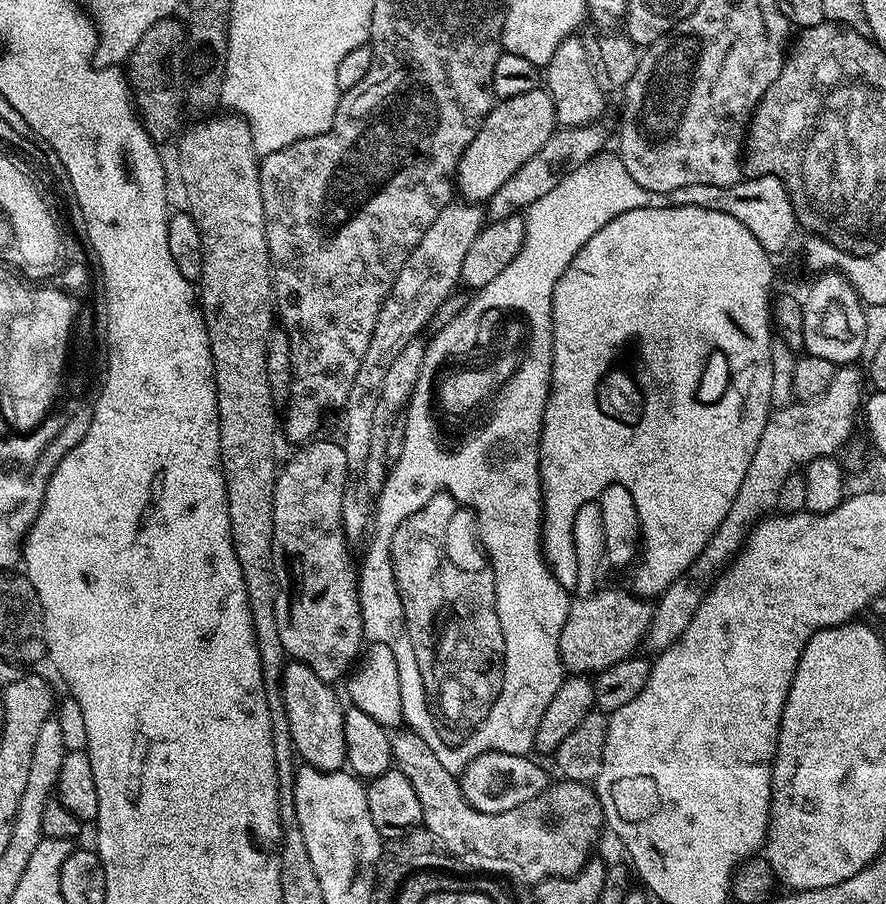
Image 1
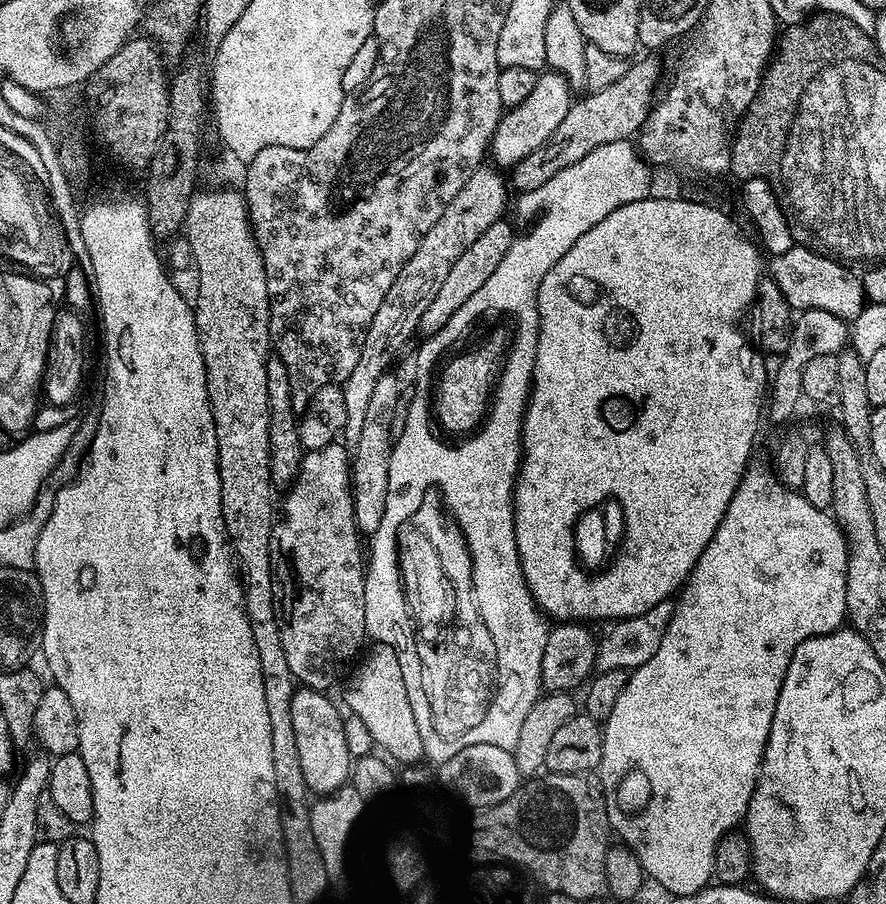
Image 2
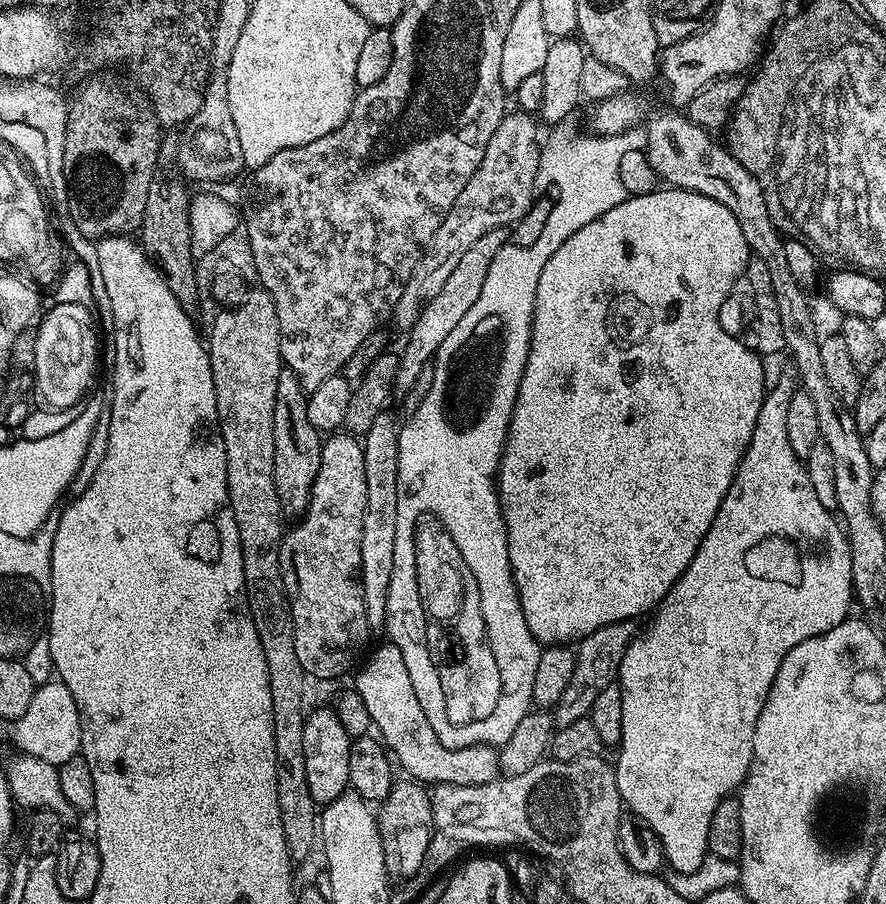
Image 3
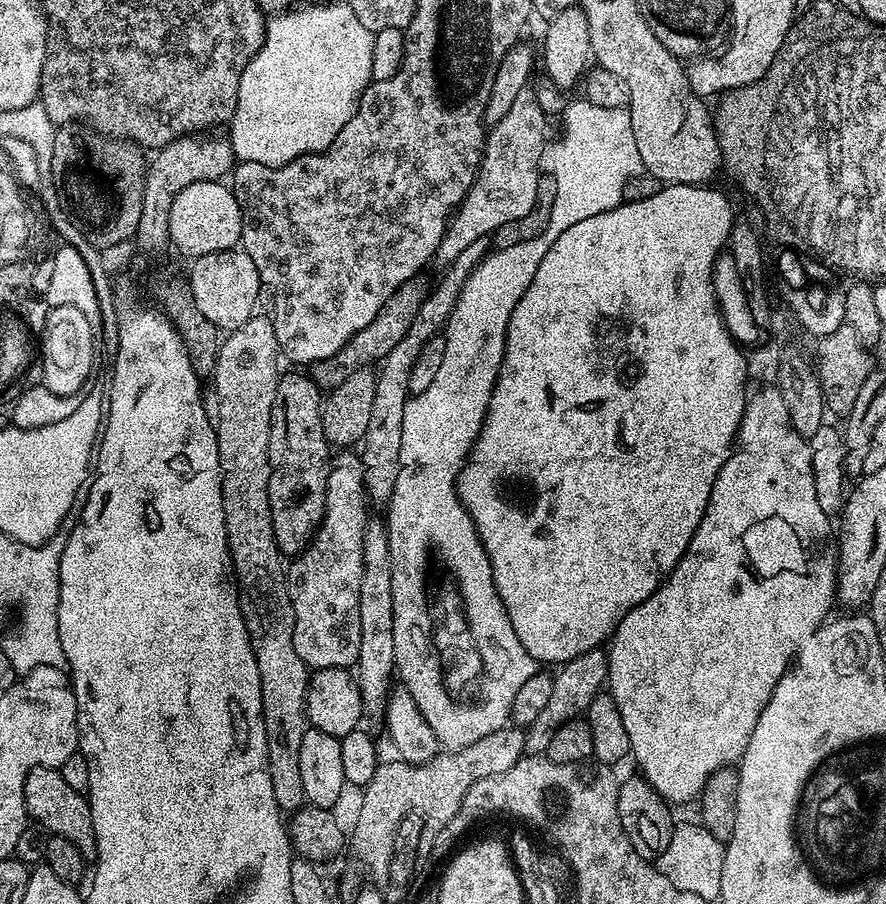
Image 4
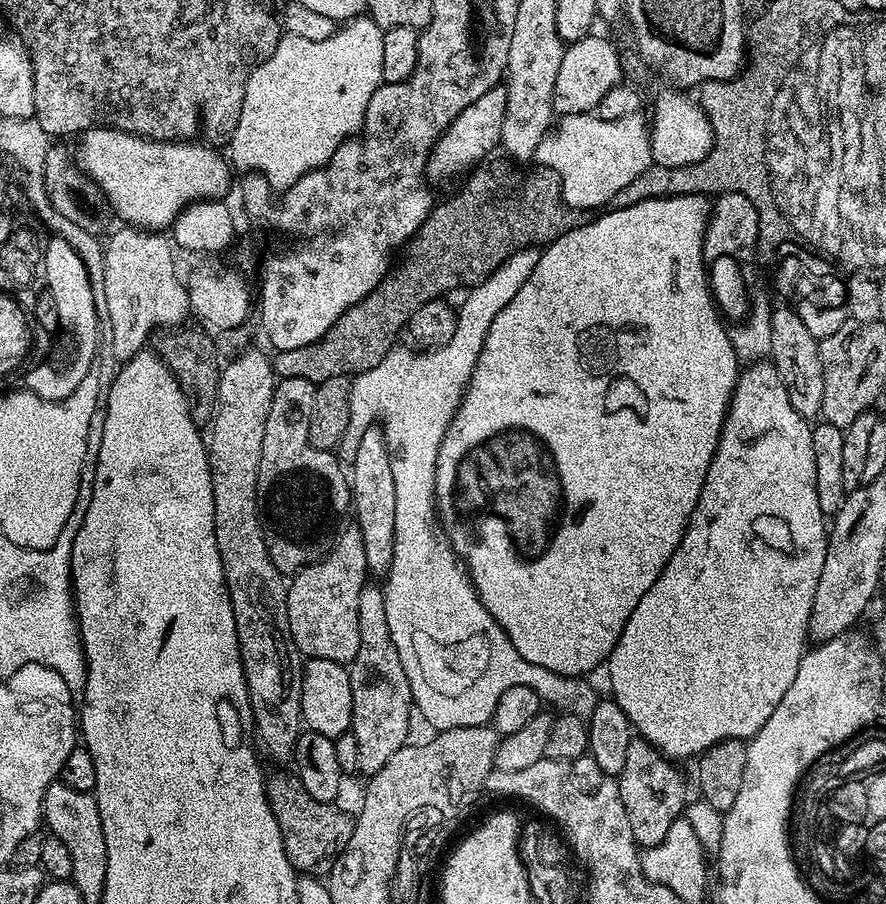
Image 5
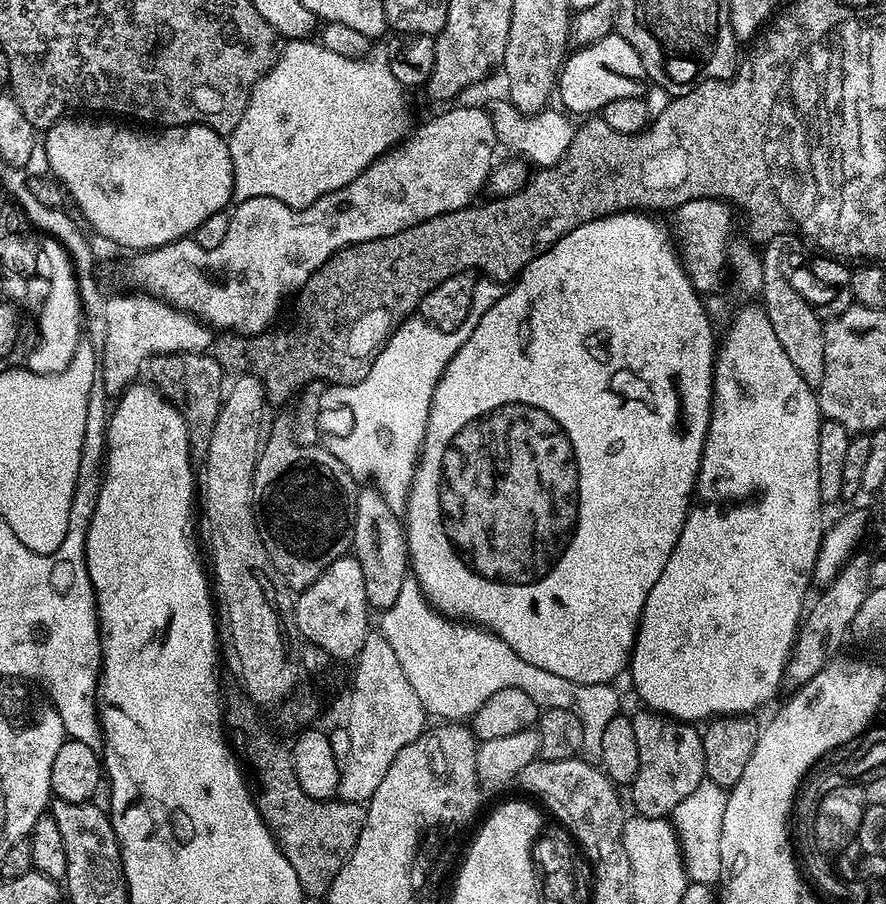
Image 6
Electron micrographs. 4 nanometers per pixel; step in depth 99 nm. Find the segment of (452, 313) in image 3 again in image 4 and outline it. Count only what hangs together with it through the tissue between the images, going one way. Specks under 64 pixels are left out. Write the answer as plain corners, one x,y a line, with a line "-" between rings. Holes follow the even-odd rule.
487,239
478,242
470,242
454,262
443,269
444,277
437,282
425,296
418,314
414,314
414,322
410,322
410,330
386,354
386,358
379,365
376,373
377,390
374,392
374,404
371,407
370,424
366,427
365,436
362,441
363,450
360,450
360,457
363,462
364,488
368,492
369,501
385,505
392,499
393,488
397,484
399,455
402,446
402,414
406,410
406,402
410,399
408,385
410,372
422,354
422,348
426,342
430,342
435,336
441,335
442,329
447,325
448,319
452,317
452,311
460,300
462,290
466,282
471,280
472,271
480,264
481,260
488,255
490,244

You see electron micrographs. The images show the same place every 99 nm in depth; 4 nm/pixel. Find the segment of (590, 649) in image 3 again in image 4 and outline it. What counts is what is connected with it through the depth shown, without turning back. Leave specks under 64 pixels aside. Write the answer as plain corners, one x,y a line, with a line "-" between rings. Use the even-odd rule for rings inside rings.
603,647
590,650
586,654
578,654
578,658
568,661
559,669
560,673
552,676
554,694
546,702
546,707
538,713
538,718
530,722
524,733
524,751
529,756
543,756
547,753
554,733
566,726
566,722
583,717
587,713
590,702
605,687
608,678
608,654

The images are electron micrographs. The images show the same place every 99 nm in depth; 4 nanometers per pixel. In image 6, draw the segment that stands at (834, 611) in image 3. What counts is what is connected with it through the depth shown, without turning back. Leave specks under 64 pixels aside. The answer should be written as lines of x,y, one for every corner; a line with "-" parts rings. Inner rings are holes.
763,307
737,311
730,325
723,329
722,339
716,349
716,367
712,370
712,417
696,479
696,501
688,510
682,534
670,554
670,562
666,562
666,570
662,570
658,582
654,582
654,590
650,590
646,598
640,629
636,631
636,641
632,647
632,684
636,687
636,692
644,703
641,705
645,709
659,712
662,716
671,716
673,720
708,722
718,716
755,713
755,708
760,708
767,700
774,699
776,691
782,688
784,667
792,656
796,634
800,630
800,622
806,611
804,595
807,594
808,588
813,587
812,571
818,558
820,540
824,536
824,528
820,524
822,501
818,490
818,430
821,419
817,393
805,382
802,374
794,370
794,362
790,362
786,350
782,350
778,334
774,334
774,326
770,326
770,318
764,313

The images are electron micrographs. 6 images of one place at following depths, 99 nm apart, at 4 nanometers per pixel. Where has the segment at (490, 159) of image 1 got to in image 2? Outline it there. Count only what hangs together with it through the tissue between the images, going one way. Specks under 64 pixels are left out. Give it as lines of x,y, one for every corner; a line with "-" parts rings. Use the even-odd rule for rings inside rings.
553,70
541,71
537,75
534,90
530,90
526,102
507,109
501,115
498,126
492,135
491,159
496,159
495,163
501,169
515,168
518,162
522,162
522,158
526,158
526,154
534,154
534,150
538,150
538,146
542,146
551,138
554,130
558,130
562,118
566,118
572,103
574,103
574,89
568,85
563,74

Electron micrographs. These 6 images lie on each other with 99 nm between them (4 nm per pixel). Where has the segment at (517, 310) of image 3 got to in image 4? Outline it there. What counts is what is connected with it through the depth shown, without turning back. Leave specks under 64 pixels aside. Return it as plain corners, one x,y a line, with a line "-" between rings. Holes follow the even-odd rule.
578,98
577,100
576,102
571,101
567,105
566,117
568,116
568,121
564,124
564,132
554,142
549,141
545,145
541,160
541,171
547,177
548,175
554,176
555,181
553,183
557,185
555,187
555,201
552,203
552,212
548,215
547,224
536,235
534,242
515,244
514,246
506,246
505,248
496,248
489,251
488,255
472,271
472,278
466,282
466,286
460,295
460,300
456,304
456,309
452,311
452,317
448,319
446,331
442,336
445,340
445,357
442,360
442,366
439,367
438,374
434,377
434,382
422,394
408,399
406,410
402,414
402,446
401,454
399,455
397,484
393,488
392,499
386,508
388,510
386,523
388,526
388,537
390,538
390,552
396,552
396,600
400,600
400,604
420,604
421,571
430,563
430,549
433,550
436,548
442,550
443,556
450,558
454,562
456,572
460,572
460,581
464,583
464,596
468,600
467,609
470,610
470,618
476,632
476,644
480,644
480,652
484,652
484,663
488,668
488,676
482,687
481,701
477,704
472,703
467,710
462,704
456,704
452,708
452,724
448,724
448,728
460,728
460,732
440,732
440,735
437,736
438,744
448,750
470,746
470,742
478,742
480,738
486,738
486,734
494,734
494,730
505,727
509,723
512,707
514,706
514,697
518,695
518,690
522,690
522,686
526,682
530,682
530,678
538,670
538,661
528,653
526,646
522,646
522,642
518,642
518,634
514,634
514,626
510,624
510,614
506,612
506,606
494,586
492,563
488,557
488,552
484,548
483,542
480,541
480,535
476,529
475,522
470,518
467,508
460,501
459,494
456,493
456,479
460,476
460,470
464,466
464,461
468,458
468,453
472,451
472,445
475,444
477,438
480,436
480,427
484,425
484,417
488,415
488,403
496,385
496,377
500,375
500,361
504,355
504,334
508,330
510,314
514,310
514,306
522,298
522,294
526,294
526,286
530,286
530,282
534,282
534,270
538,266
542,266
542,258
546,258
546,250
550,246
554,246
554,242
558,242
558,238
562,238
562,234
566,234
566,230
570,230
570,226
575,226
577,222
585,221
586,218
592,218
595,214
605,213
606,210
614,209
617,205
623,203
625,186
643,171
641,154
638,153
638,146
634,139
634,130
631,125
628,109
622,107
618,107
617,109
603,109
602,106
596,106
589,100
583,98

